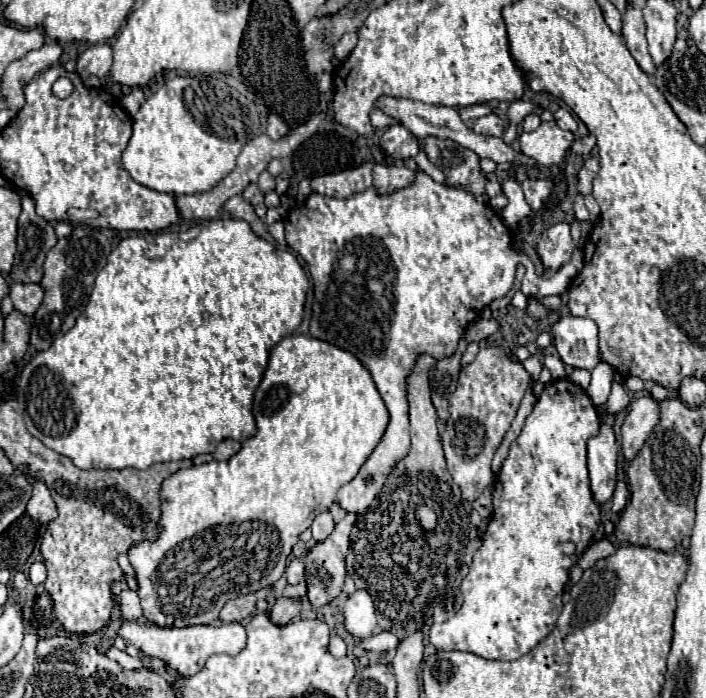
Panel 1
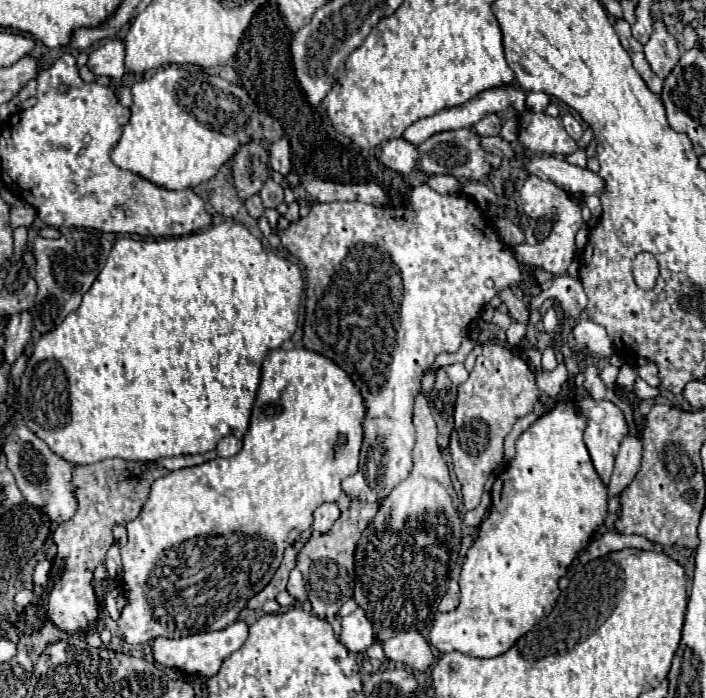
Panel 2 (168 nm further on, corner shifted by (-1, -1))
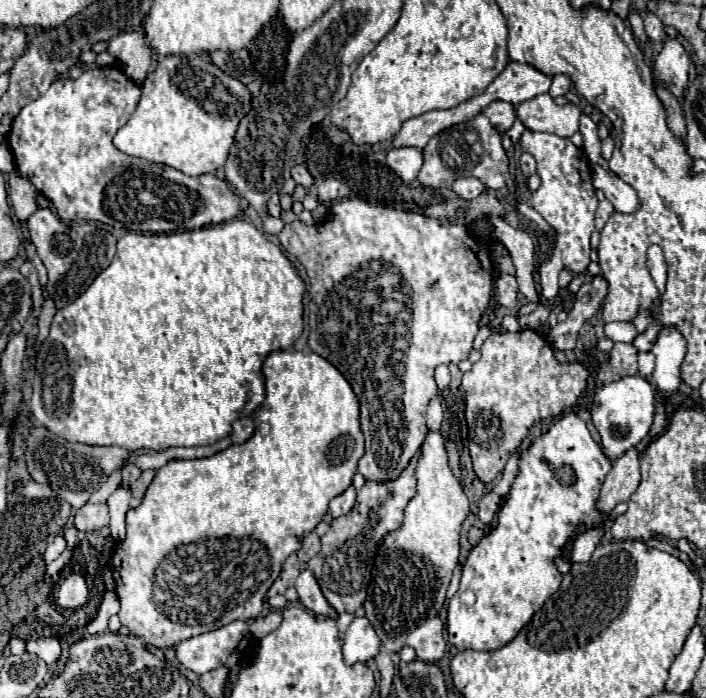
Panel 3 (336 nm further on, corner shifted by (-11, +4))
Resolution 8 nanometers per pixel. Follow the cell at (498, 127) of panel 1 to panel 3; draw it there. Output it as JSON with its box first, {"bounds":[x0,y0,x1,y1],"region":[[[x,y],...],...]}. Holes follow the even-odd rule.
{"bounds":[483,100,515,132],"region":[[[497,100],[497,102],[491,102],[485,110],[483,110],[483,114],[489,118],[489,122],[497,128],[497,132],[505,132],[505,130],[509,130],[511,128],[511,124],[513,124],[513,120],[515,120],[515,110],[513,110],[513,104],[509,104],[509,102],[501,102],[501,100]]]}

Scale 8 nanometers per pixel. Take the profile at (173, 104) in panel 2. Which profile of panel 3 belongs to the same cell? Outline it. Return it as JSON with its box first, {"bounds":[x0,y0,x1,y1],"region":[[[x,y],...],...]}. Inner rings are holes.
{"bounds":[113,56,251,176],"region":[[[167,56],[163,58],[155,72],[147,76],[143,82],[143,94],[137,110],[129,118],[129,122],[115,134],[113,144],[121,152],[143,158],[147,162],[167,164],[187,176],[201,176],[201,174],[215,174],[223,162],[227,160],[231,142],[235,138],[235,130],[239,128],[239,122],[247,112],[251,110],[251,92],[247,86],[231,76],[227,76],[223,70],[219,70],[213,62],[195,56]]]}

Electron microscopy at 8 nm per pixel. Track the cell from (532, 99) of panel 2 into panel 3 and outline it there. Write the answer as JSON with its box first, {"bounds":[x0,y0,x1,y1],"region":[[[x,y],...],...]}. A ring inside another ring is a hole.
{"bounds":[549,74,571,98],"region":[[[559,74],[559,76],[553,78],[551,88],[549,88],[549,94],[551,94],[551,98],[557,98],[557,96],[567,94],[569,88],[571,88],[571,80],[565,74]]]}

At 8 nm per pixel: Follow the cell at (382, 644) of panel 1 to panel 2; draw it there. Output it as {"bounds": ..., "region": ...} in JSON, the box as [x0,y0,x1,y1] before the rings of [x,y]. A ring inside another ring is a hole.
{"bounds":[383,631,435,671],"region":[[[403,631],[393,639],[383,641],[383,651],[391,661],[409,665],[415,671],[427,671],[435,661],[433,651],[419,631]]]}

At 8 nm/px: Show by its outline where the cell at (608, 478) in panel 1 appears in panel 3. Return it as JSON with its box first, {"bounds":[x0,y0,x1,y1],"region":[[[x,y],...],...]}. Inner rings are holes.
{"bounds":[591,374,655,462],"region":[[[639,374],[625,376],[621,380],[615,380],[595,390],[591,418],[593,418],[597,432],[601,434],[601,446],[611,462],[623,456],[625,450],[639,444],[647,436],[649,426],[653,422],[653,408],[655,408],[655,392],[649,380]]]}

